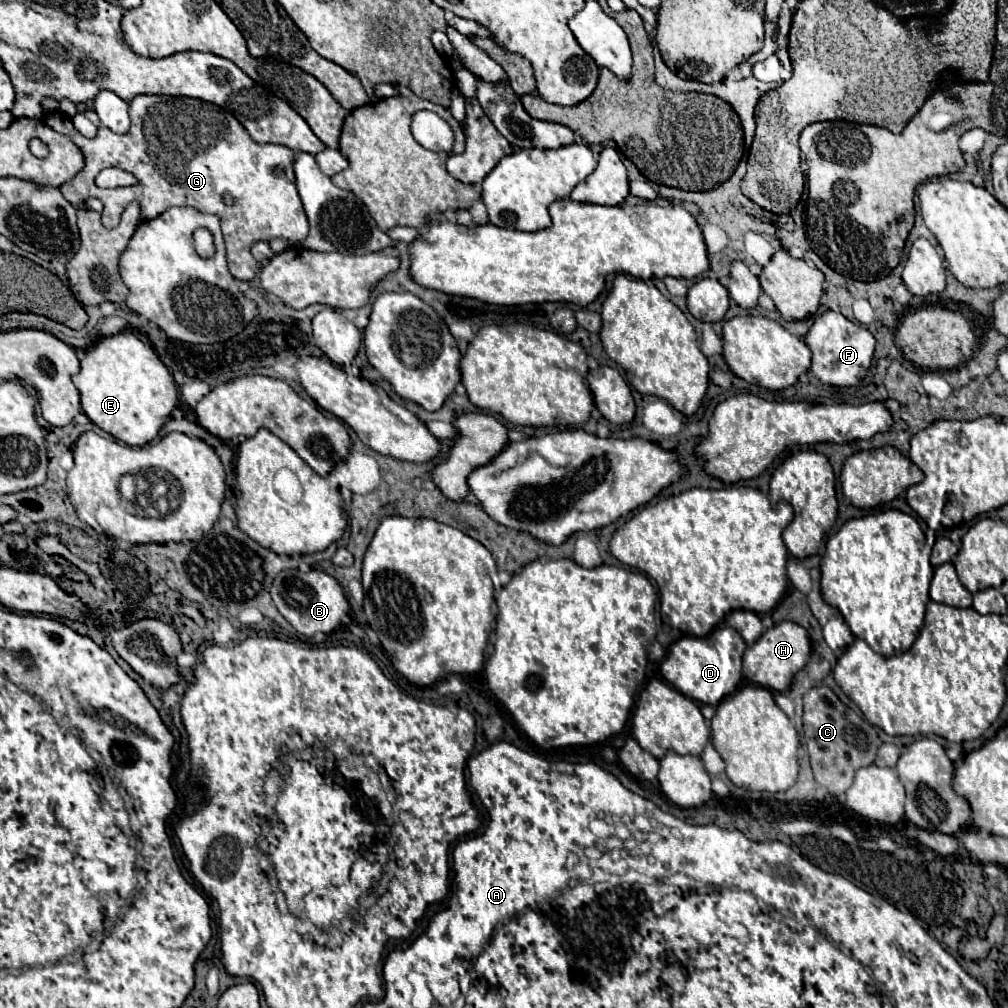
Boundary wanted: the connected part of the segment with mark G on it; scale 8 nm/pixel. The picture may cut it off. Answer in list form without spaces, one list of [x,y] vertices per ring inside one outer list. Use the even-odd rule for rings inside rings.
[[[140,94],[130,102],[130,118],[132,118],[132,126],[126,134],[116,134],[110,128],[100,126],[96,138],[88,140],[74,128],[72,120],[64,116],[62,112],[46,114],[44,122],[52,130],[68,136],[84,152],[84,158],[86,158],[86,166],[80,170],[80,174],[72,178],[70,182],[66,182],[64,186],[60,186],[60,192],[72,206],[82,204],[84,200],[88,200],[88,196],[102,200],[104,204],[102,222],[106,228],[114,228],[120,222],[124,208],[134,200],[140,202],[142,214],[148,220],[160,216],[164,210],[172,206],[190,206],[202,212],[216,214],[222,222],[222,232],[224,232],[226,252],[228,252],[228,268],[232,276],[238,280],[252,280],[258,274],[258,262],[254,260],[250,252],[250,248],[256,242],[270,242],[274,238],[282,238],[290,242],[292,246],[296,246],[308,236],[308,220],[296,190],[296,178],[292,174],[294,152],[290,148],[278,146],[278,144],[256,144],[230,112],[222,110],[216,104],[194,100],[194,98]],[[168,158],[172,158],[174,164],[168,166]],[[104,168],[122,168],[126,172],[132,172],[140,180],[140,184],[132,188],[114,188],[114,190],[98,188],[94,184],[94,178]],[[226,194],[230,194],[234,200],[230,206],[224,204],[222,200]]]

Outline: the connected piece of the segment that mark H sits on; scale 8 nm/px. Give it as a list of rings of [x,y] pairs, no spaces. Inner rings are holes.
[[[780,622],[768,628],[752,646],[746,648],[744,660],[742,660],[742,674],[746,676],[746,680],[758,686],[764,686],[776,692],[786,692],[790,688],[794,674],[800,668],[804,668],[804,664],[808,662],[808,656],[810,656],[808,632],[794,622]]]

